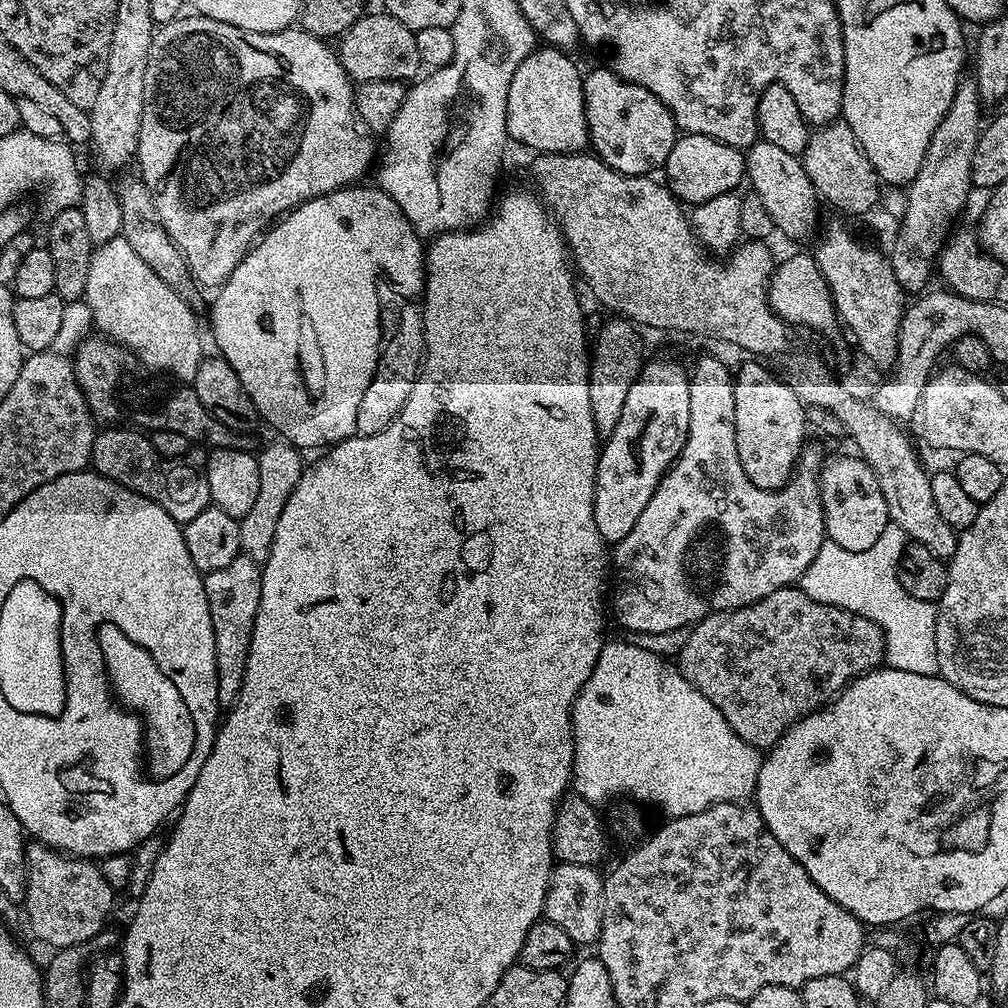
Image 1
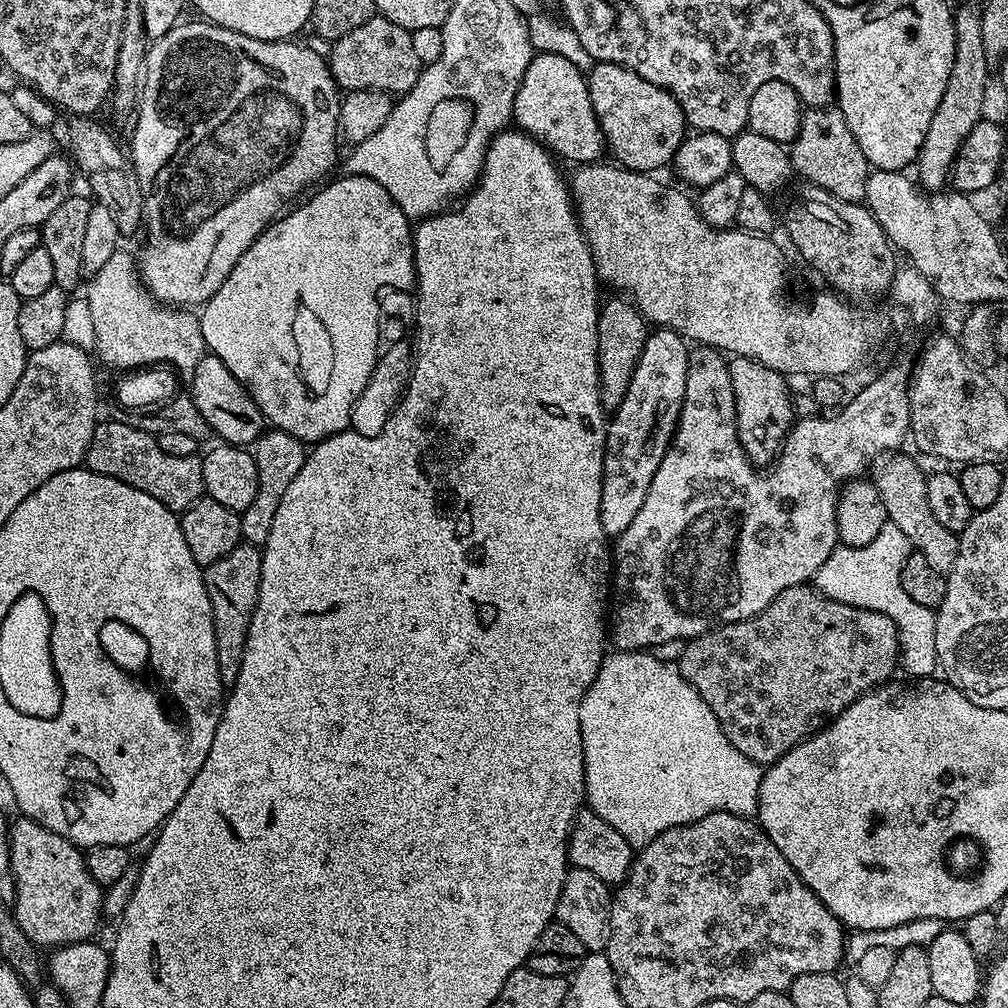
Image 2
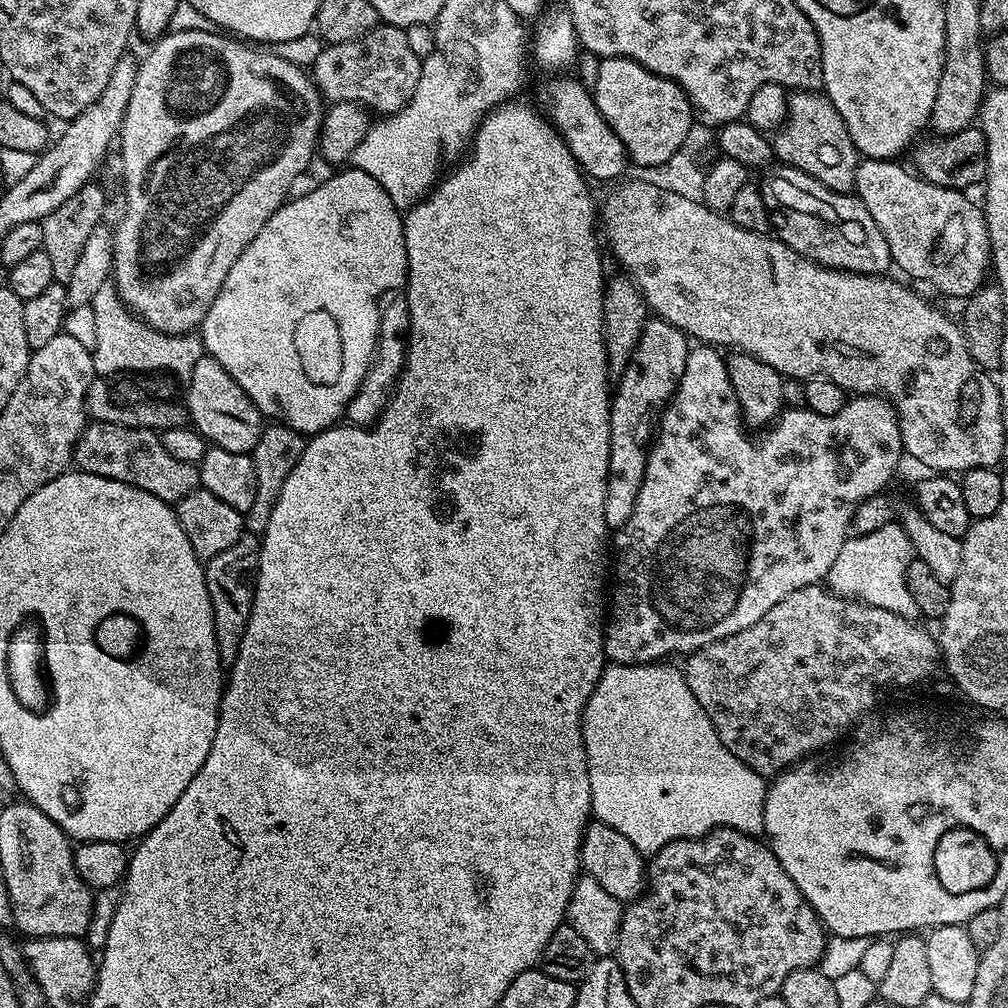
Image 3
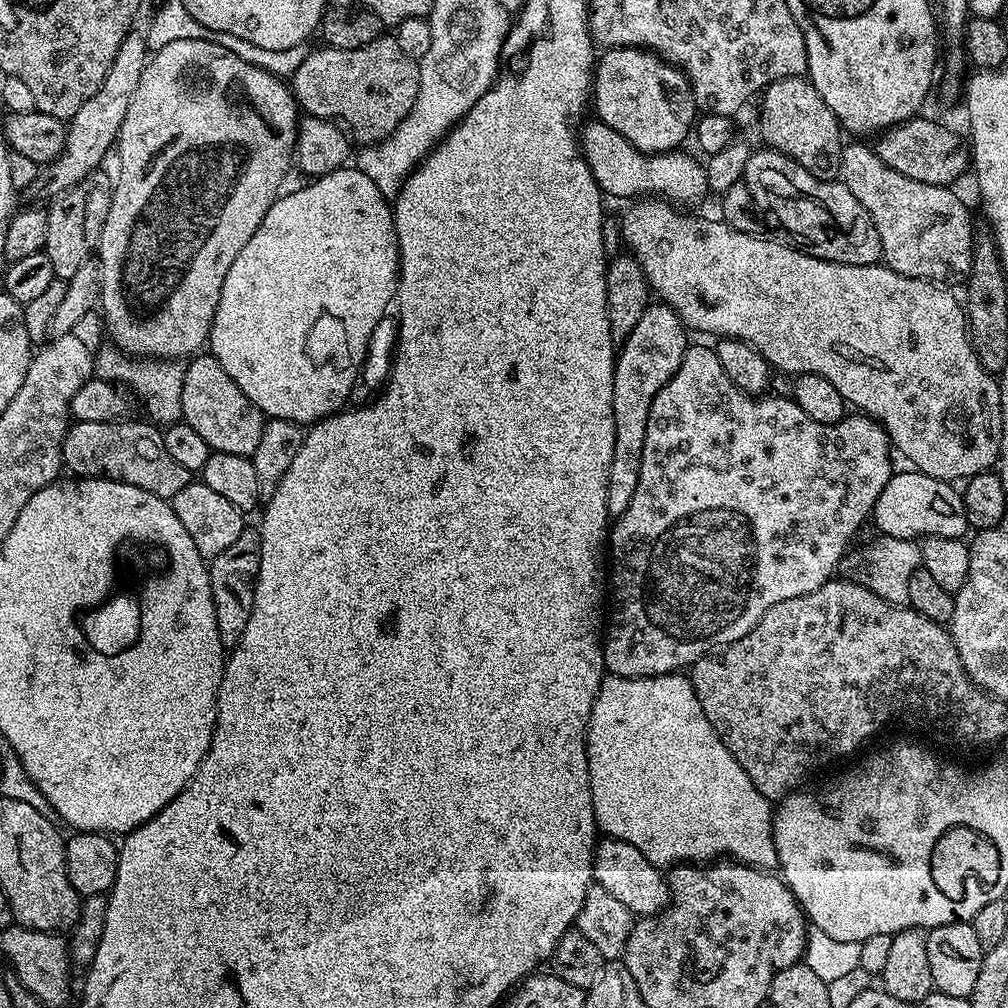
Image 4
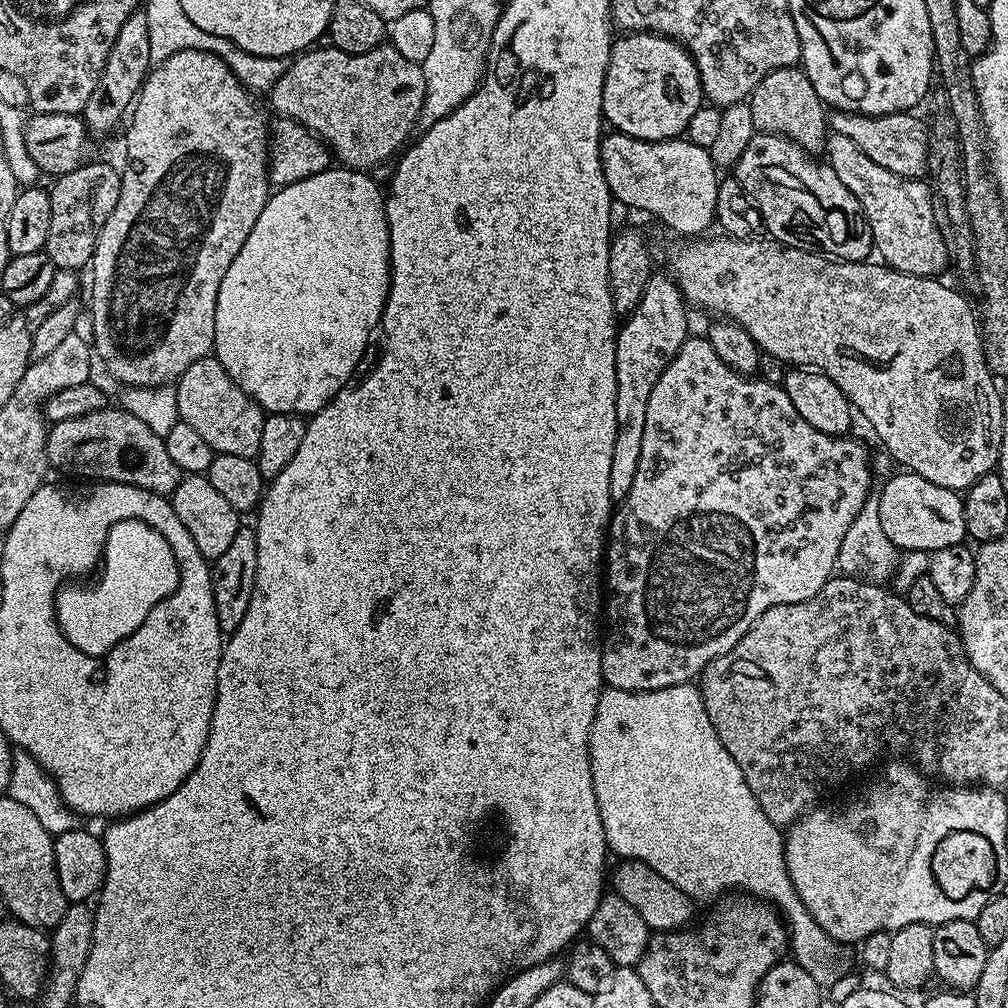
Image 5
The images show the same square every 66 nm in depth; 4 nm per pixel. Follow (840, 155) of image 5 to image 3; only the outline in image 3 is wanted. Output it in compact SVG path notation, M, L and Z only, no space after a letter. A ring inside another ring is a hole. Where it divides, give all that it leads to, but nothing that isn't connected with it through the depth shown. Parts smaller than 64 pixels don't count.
M861 159L856 167L855 195L870 210L870 218L878 222L897 269L933 284L948 296L971 298L985 287L984 279L989 279L992 266L983 207L961 189L931 184L905 168L896 160Z

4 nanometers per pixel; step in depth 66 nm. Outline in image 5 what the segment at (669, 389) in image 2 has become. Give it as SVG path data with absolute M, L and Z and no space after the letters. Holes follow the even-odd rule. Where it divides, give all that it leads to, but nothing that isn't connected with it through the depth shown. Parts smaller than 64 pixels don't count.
M653 271L648 279L646 290L638 302L638 306L627 317L628 320L619 325L616 333L616 437L614 438L614 458L610 458L610 494L613 501L619 502L630 494L630 485L634 482L634 474L638 474L638 457L642 455L642 430L646 430L646 406L650 402L650 390L658 382L662 370L678 354L678 350L689 339L688 312L686 301L680 287L671 275Z

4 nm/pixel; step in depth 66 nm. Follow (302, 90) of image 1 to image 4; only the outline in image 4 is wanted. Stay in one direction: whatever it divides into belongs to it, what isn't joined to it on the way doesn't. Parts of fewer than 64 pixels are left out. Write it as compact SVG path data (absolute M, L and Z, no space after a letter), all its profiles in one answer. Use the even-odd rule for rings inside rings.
M178 38L178 42L170 42L170 46L162 46L151 53L148 64L142 70L142 78L138 81L138 90L134 90L134 98L130 98L126 118L122 118L118 137L120 173L115 173L110 214L106 214L106 222L100 227L98 237L98 311L104 318L104 326L111 343L122 353L131 354L136 358L188 358L199 353L207 345L214 314L218 310L222 294L222 282L226 282L226 274L230 274L234 258L242 254L242 246L246 246L246 242L254 238L254 230L262 226L266 210L270 210L270 206L285 187L284 175L287 174L288 167L293 167L298 143L296 112L298 113L296 98L291 87L281 77L270 74L250 62L242 62L238 54L234 54L227 46L214 42L211 38Z

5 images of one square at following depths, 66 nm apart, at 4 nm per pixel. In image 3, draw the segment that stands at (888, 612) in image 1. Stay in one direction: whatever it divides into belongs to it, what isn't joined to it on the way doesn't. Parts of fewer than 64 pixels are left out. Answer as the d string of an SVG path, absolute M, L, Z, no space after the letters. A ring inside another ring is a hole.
M889 522L878 530L849 538L842 550L838 550L838 558L834 558L834 566L830 566L826 584L837 596L890 610L907 620L916 620L920 611L918 606L914 606L914 598L910 598L910 590L906 586L906 570L913 559L912 543L903 527Z

